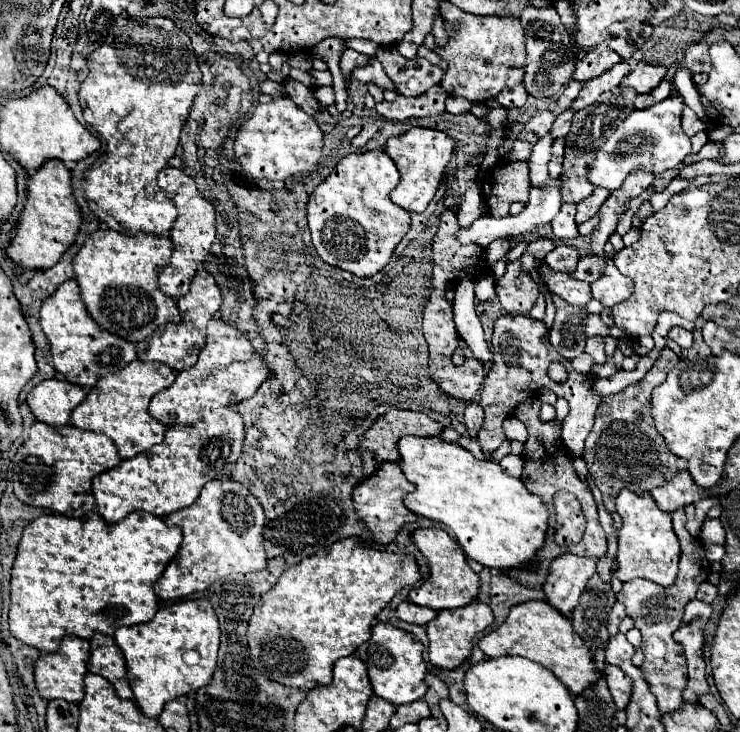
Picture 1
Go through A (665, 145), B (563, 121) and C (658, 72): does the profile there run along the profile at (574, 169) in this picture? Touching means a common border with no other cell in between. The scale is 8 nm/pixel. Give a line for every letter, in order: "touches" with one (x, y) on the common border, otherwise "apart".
A: touches (601, 147)
B: touches (571, 123)
C: touches (631, 88)

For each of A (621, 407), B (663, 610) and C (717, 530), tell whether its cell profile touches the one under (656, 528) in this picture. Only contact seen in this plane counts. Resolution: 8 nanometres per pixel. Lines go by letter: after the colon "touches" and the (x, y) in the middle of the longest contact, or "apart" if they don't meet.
A: touches (615, 502)
B: touches (677, 565)
C: apart

